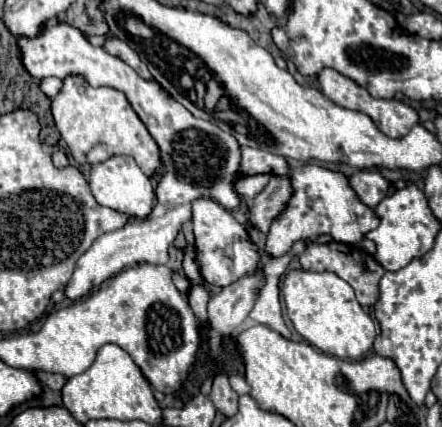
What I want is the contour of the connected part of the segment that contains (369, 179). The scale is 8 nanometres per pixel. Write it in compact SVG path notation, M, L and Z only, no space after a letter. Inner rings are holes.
M377 170L355 172L349 178L349 182L351 182L353 190L359 194L361 202L371 208L375 208L377 202L381 202L381 198L385 198L387 188L389 188L389 182Z

